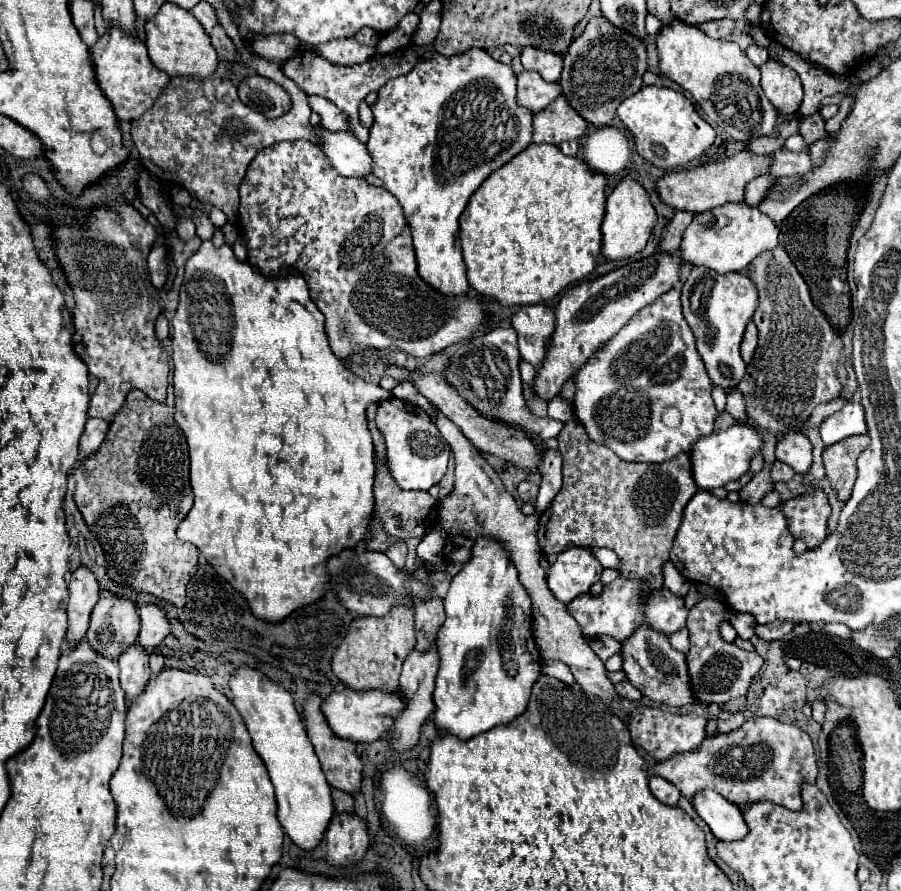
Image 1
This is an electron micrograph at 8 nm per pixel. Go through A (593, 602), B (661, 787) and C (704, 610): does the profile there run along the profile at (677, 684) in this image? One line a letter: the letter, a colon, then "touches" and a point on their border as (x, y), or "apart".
A: touches (648, 625)
B: apart
C: touches (688, 679)

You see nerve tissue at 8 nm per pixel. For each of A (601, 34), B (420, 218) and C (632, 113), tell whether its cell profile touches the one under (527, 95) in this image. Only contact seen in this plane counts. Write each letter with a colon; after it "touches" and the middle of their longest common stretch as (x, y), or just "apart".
A: touches (560, 88)
B: touches (516, 100)
C: apart

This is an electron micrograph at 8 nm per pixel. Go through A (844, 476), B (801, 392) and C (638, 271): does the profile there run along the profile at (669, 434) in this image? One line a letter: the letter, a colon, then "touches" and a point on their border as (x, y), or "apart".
A: apart
B: apart
C: touches (622, 328)

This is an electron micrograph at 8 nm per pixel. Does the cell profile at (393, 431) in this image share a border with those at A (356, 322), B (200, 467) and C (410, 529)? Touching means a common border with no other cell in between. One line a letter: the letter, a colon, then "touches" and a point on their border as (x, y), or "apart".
A: apart
B: touches (383, 400)
C: touches (399, 485)

